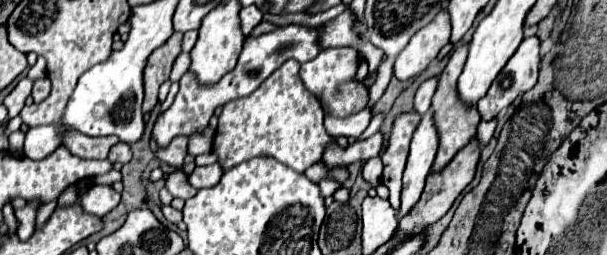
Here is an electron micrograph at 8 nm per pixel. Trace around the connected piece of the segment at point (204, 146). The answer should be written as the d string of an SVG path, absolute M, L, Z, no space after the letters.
M210 127L200 135L192 135L190 145L188 145L188 153L194 155L194 157L202 155L202 153L208 153L212 149L212 137L214 137L214 131Z

